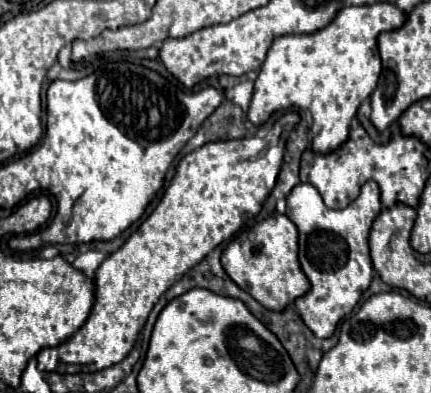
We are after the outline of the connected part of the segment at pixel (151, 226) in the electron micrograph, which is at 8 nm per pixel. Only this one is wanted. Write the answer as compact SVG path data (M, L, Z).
M270 131L264 139L248 137L248 139L236 139L236 141L206 143L200 149L194 149L192 153L188 153L178 163L170 185L166 187L160 203L150 213L150 217L130 235L128 243L124 243L116 253L108 255L98 267L94 275L96 299L86 323L66 343L38 353L40 371L56 371L60 375L96 373L100 369L120 363L134 347L136 337L144 327L148 313L152 311L160 295L170 285L174 285L188 269L200 263L214 247L230 239L248 219L252 219L260 211L264 199L268 197L268 193L276 183L282 157L284 157L284 147L286 147L286 133L280 131L280 135L276 135Z

